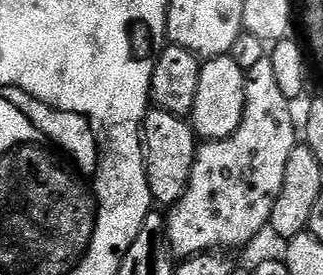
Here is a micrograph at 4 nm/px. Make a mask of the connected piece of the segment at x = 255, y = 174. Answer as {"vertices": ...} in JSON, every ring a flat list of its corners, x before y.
{"vertices":[[268,58,251,66,245,82,245,109,239,130,222,140,198,143,195,162,191,166,191,178,177,204,168,209,165,233,169,239,169,251,174,257,196,256,199,252,216,252,241,248,249,244,261,231,269,228,271,209,279,190,283,190,283,173,287,171,287,158,299,142,299,124,293,121,294,105,279,90,275,69]]}

